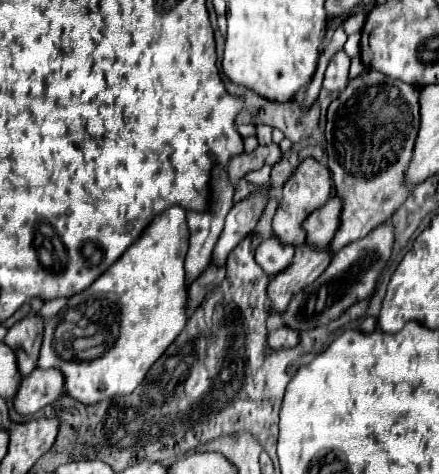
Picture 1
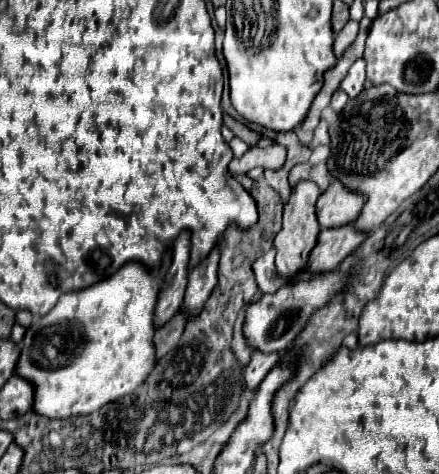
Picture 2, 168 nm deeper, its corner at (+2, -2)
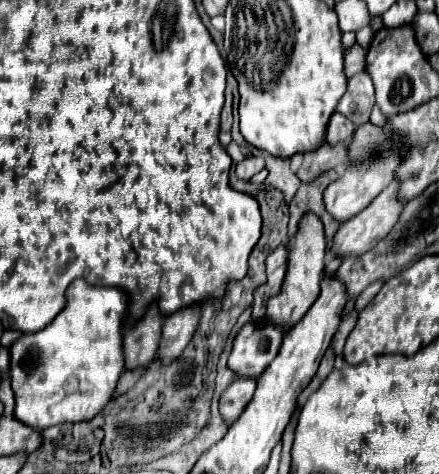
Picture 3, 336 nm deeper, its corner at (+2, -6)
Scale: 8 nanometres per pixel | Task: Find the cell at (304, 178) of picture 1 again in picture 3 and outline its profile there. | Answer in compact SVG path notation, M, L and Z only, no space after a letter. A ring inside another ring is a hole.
M306 212L300 218L296 234L288 238L286 246L288 246L286 278L280 292L268 300L264 320L268 324L280 324L292 328L308 312L308 308L314 304L316 296L320 294L320 282L324 278L324 262L326 262L326 234L322 220L316 214Z

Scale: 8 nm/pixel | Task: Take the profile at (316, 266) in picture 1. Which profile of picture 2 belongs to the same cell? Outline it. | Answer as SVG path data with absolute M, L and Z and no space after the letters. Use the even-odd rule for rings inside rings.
M352 224L340 228L322 230L318 236L318 244L312 250L306 270L308 272L334 272L344 258L348 258L364 240L366 232L356 232Z

